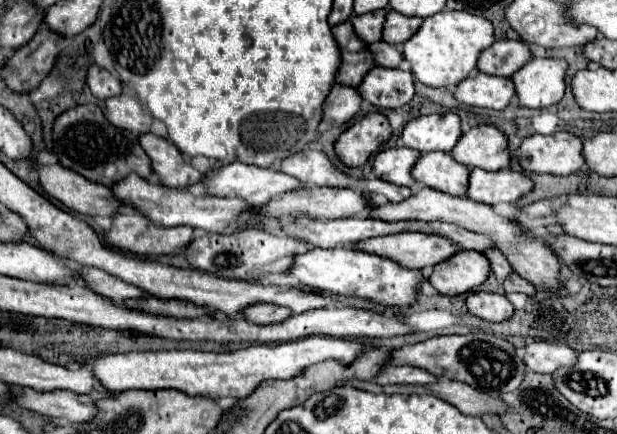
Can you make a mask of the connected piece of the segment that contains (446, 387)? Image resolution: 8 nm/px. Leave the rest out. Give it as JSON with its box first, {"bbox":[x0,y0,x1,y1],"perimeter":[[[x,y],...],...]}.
{"bbox":[401,380,505,416],"perimeter":[[[437,380],[435,384],[423,384],[423,386],[415,386],[415,384],[403,384],[401,392],[405,394],[433,394],[449,404],[453,404],[455,408],[459,408],[463,414],[471,414],[471,416],[479,416],[483,412],[491,412],[491,414],[499,414],[505,410],[505,404],[497,398],[487,396],[485,392],[477,392],[475,388],[463,384],[463,382],[455,382],[455,380]]]}

